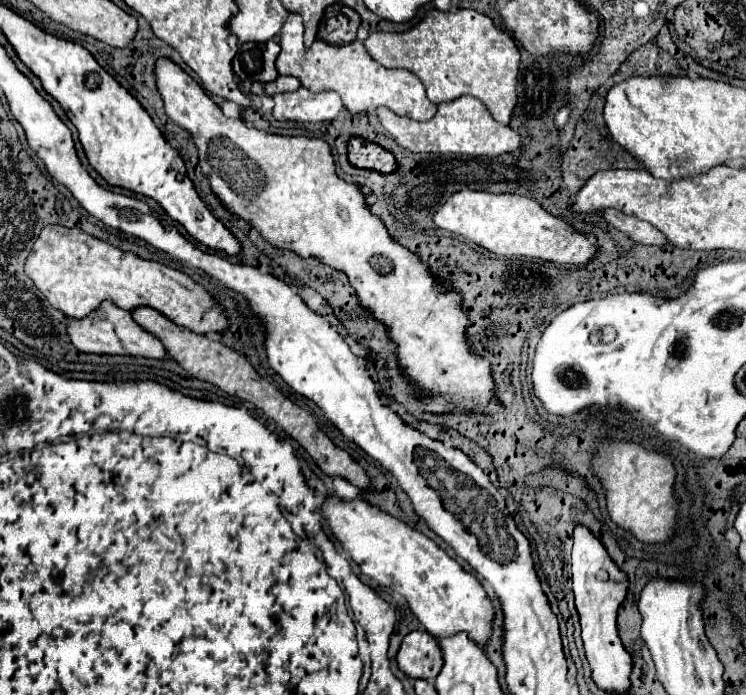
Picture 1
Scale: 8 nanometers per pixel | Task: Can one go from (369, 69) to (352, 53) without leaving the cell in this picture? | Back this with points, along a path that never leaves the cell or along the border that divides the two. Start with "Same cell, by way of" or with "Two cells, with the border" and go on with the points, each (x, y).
Same cell, by way of (361, 59)

